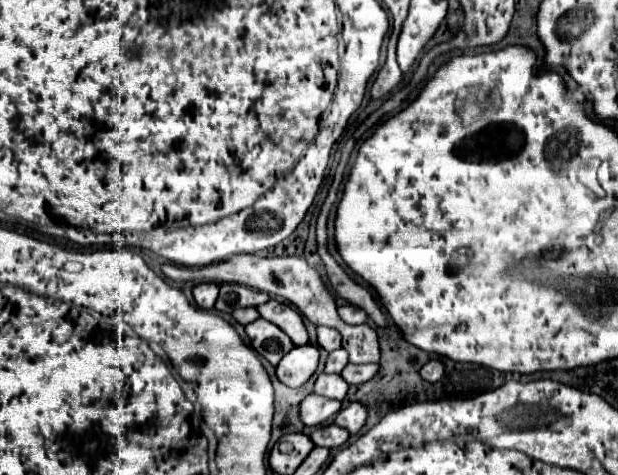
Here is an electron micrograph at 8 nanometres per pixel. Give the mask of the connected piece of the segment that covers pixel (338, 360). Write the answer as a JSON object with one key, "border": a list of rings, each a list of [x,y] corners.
{"border":[[[341,347],[341,349],[333,351],[333,353],[329,353],[325,373],[341,373],[347,363],[349,363],[349,353],[347,353],[347,349]]]}

